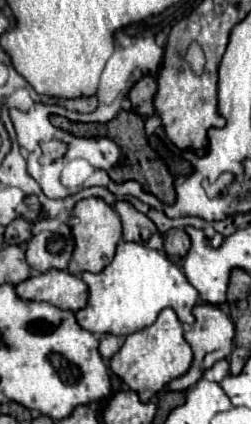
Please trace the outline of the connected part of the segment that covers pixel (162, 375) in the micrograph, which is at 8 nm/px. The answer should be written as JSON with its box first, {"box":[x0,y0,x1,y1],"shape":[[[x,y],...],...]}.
{"box":[113,309,193,403],"shape":[[[163,309],[155,323],[129,335],[123,347],[113,355],[113,373],[139,395],[143,403],[149,403],[155,395],[163,391],[173,379],[185,375],[191,367],[193,351],[183,337],[183,323],[177,319],[173,309]]]}

